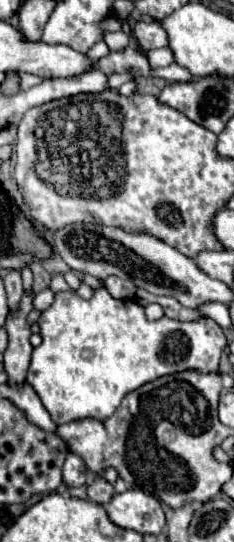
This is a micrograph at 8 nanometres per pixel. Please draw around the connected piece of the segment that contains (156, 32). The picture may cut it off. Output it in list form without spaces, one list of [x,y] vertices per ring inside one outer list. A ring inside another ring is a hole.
[[[135,22],[133,36],[145,50],[167,46],[167,34],[163,32],[163,28],[159,28],[159,22]]]

